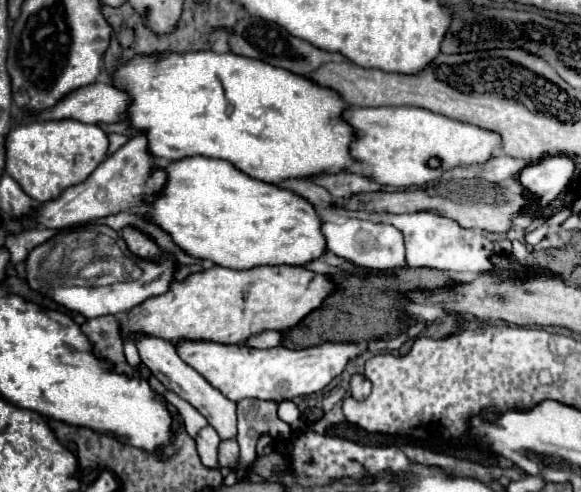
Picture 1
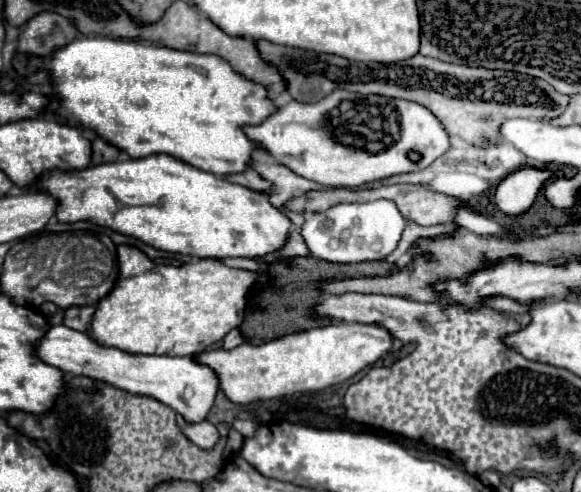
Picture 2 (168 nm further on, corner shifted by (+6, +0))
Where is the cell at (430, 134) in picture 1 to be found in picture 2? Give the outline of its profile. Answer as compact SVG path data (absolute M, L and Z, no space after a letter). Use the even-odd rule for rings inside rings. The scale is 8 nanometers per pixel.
M334 90L314 104L290 100L278 106L262 124L244 126L242 130L294 174L332 188L356 188L394 174L428 168L450 148L444 126L428 108L410 100L394 100L376 94L358 98L356 102L356 92L348 90ZM388 104L394 106L398 114L398 140L390 146L384 144L388 136ZM340 122L342 126L346 124L346 132L340 132Z

